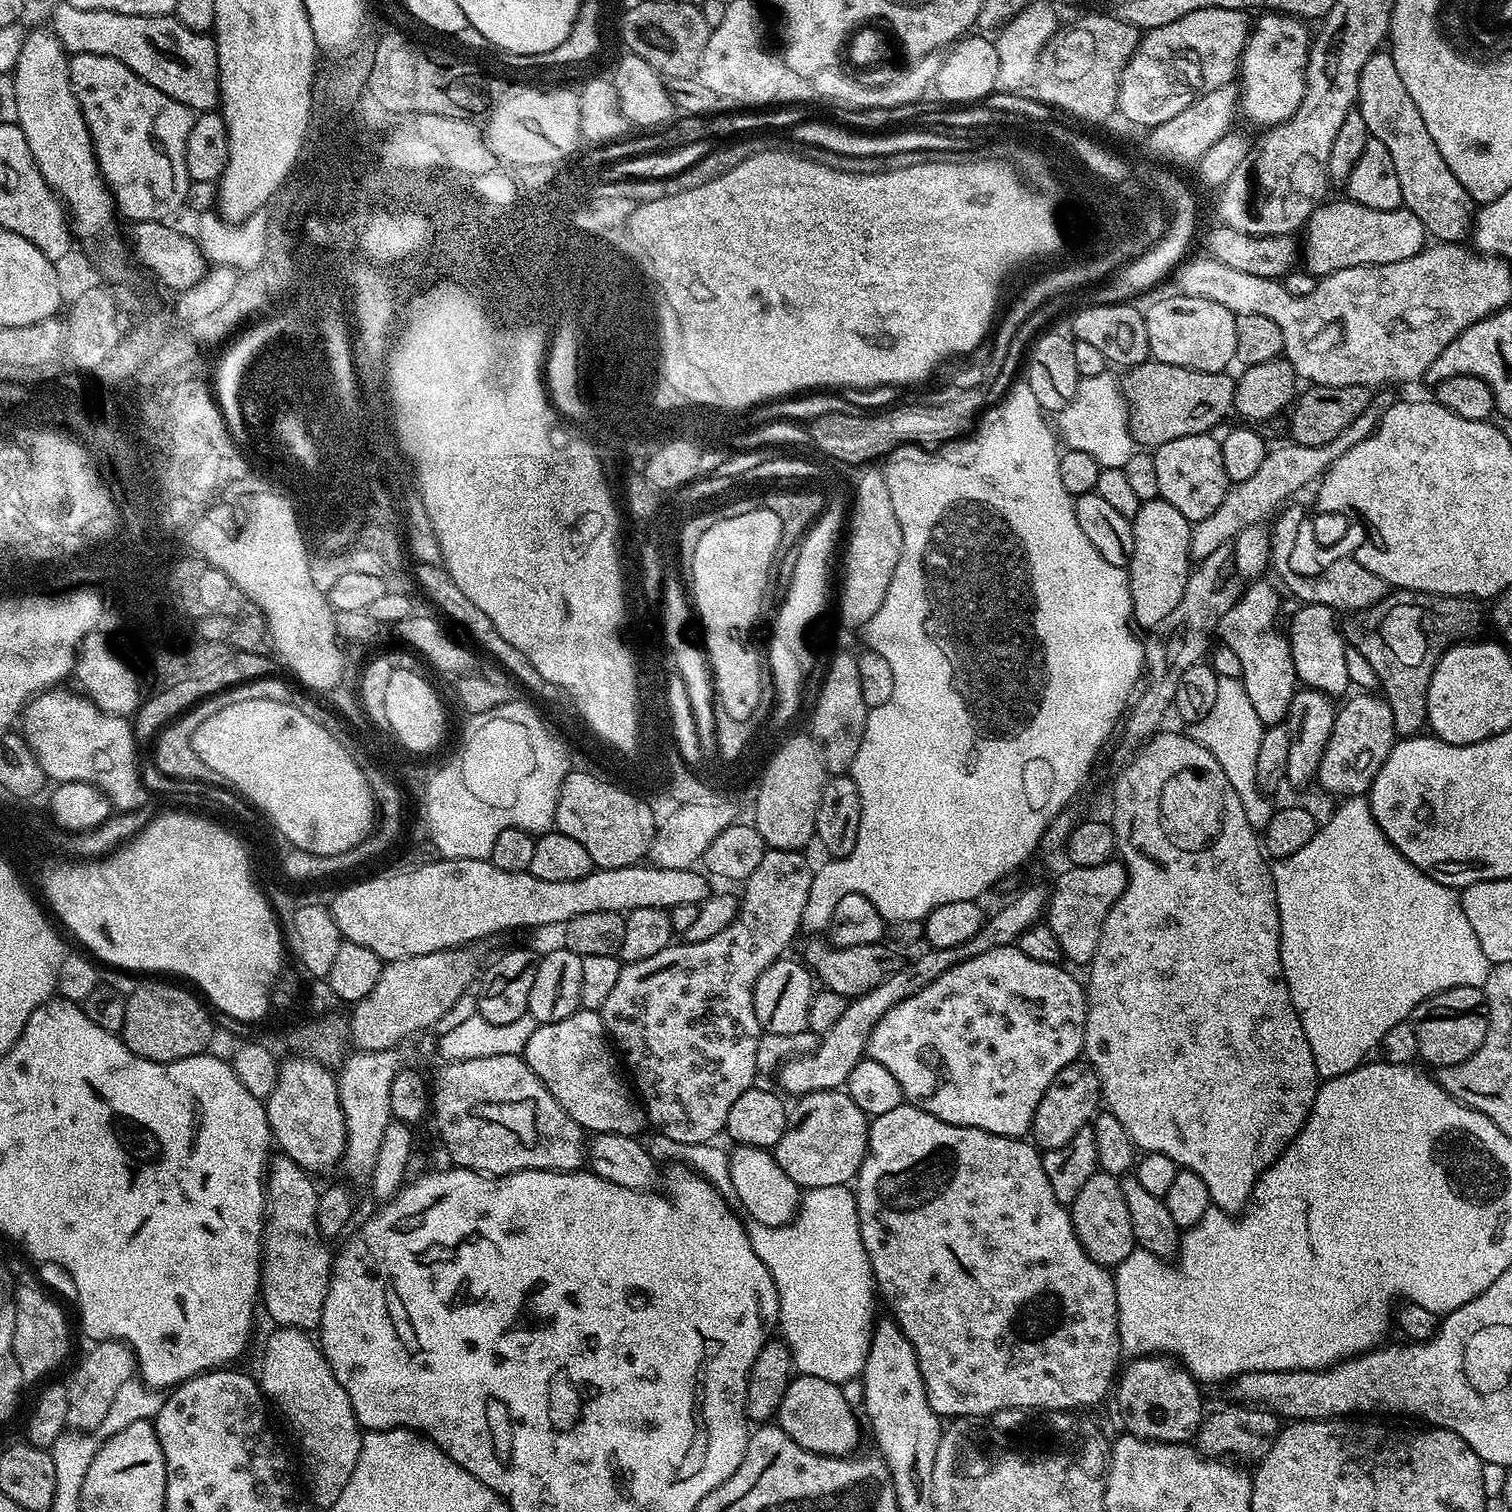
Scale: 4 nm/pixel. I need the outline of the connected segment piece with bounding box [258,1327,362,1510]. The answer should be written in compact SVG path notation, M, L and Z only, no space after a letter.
M277 1327L276 1332L268 1336L264 1344L264 1357L260 1360L260 1372L258 1371L258 1383L267 1399L288 1419L296 1440L300 1443L300 1452L304 1455L304 1464L308 1467L308 1480L312 1483L312 1496L324 1507L331 1509L332 1503L342 1494L342 1486L350 1482L350 1474L354 1474L354 1466L358 1466L358 1454L360 1453L360 1438L362 1429L356 1420L356 1411L346 1394L342 1390L342 1382L334 1378L334 1370L324 1357L324 1351L315 1339L312 1340L307 1331L302 1328Z

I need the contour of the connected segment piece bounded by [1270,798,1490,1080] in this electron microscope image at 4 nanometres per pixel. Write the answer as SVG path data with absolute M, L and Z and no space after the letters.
M1348 798L1341 804L1344 805L1340 808L1340 820L1328 820L1325 824L1323 821L1317 827L1314 838L1310 838L1310 842L1306 842L1302 850L1281 860L1273 859L1270 864L1280 919L1280 961L1284 981L1288 983L1288 993L1302 1022L1302 1030L1306 1030L1306 1042L1310 1042L1310 1050L1314 1054L1316 1075L1324 1080L1332 1080L1335 1076L1346 1074L1365 1063L1367 1056L1364 1055L1371 1048L1381 1047L1386 1030L1405 1023L1423 1000L1429 1000L1439 992L1451 988L1483 989L1490 971L1490 962L1478 942L1478 934L1474 934L1474 926L1470 926L1470 918L1466 918L1462 910L1457 889L1434 882L1422 870L1418 870L1418 866L1409 862L1388 841L1378 822L1372 818L1372 806L1367 799Z

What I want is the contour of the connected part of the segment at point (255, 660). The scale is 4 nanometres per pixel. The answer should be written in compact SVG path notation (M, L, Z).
M229 651L214 657L205 668L204 666L197 667L196 672L192 673L189 679L184 679L178 686L153 691L153 696L145 704L143 701L135 709L134 735L137 745L144 746L148 743L151 745L157 739L160 729L167 728L177 716L184 715L190 708L195 708L201 700L207 700L215 693L237 688L239 684L248 684L252 680L263 680L271 673L268 672L272 668L273 657L271 655Z

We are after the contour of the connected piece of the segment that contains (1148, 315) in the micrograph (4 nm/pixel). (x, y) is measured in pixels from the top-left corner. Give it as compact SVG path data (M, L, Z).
M1173 294L1165 300L1153 299L1152 305L1144 312L1146 322L1146 338L1151 359L1166 362L1170 366L1182 366L1186 370L1202 370L1203 372L1223 372L1231 369L1236 360L1238 350L1238 326L1236 317L1226 306L1218 306L1218 302L1210 302L1210 298L1190 298Z

